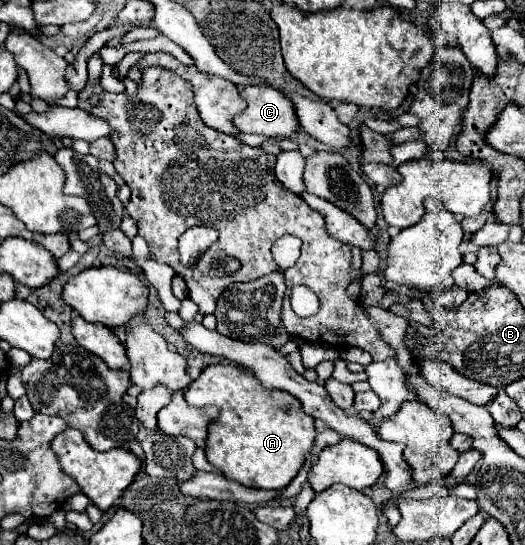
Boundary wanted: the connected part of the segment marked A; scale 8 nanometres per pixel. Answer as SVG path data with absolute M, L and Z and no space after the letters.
M216 364L208 366L184 392L186 402L190 406L216 406L218 418L208 426L206 438L206 458L230 480L236 480L244 486L254 486L262 490L282 490L286 488L298 470L304 466L308 454L314 446L314 418L302 410L300 400L282 390L264 388L256 376L252 376L246 368L236 364Z

